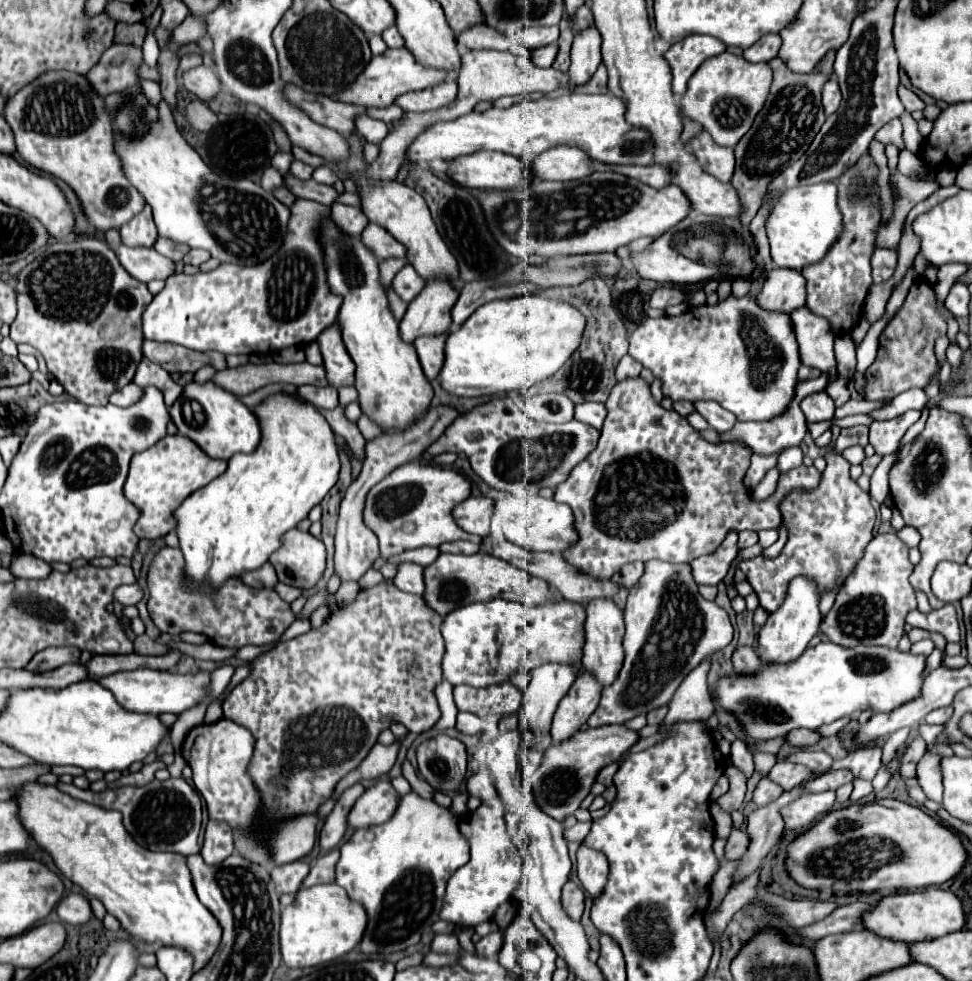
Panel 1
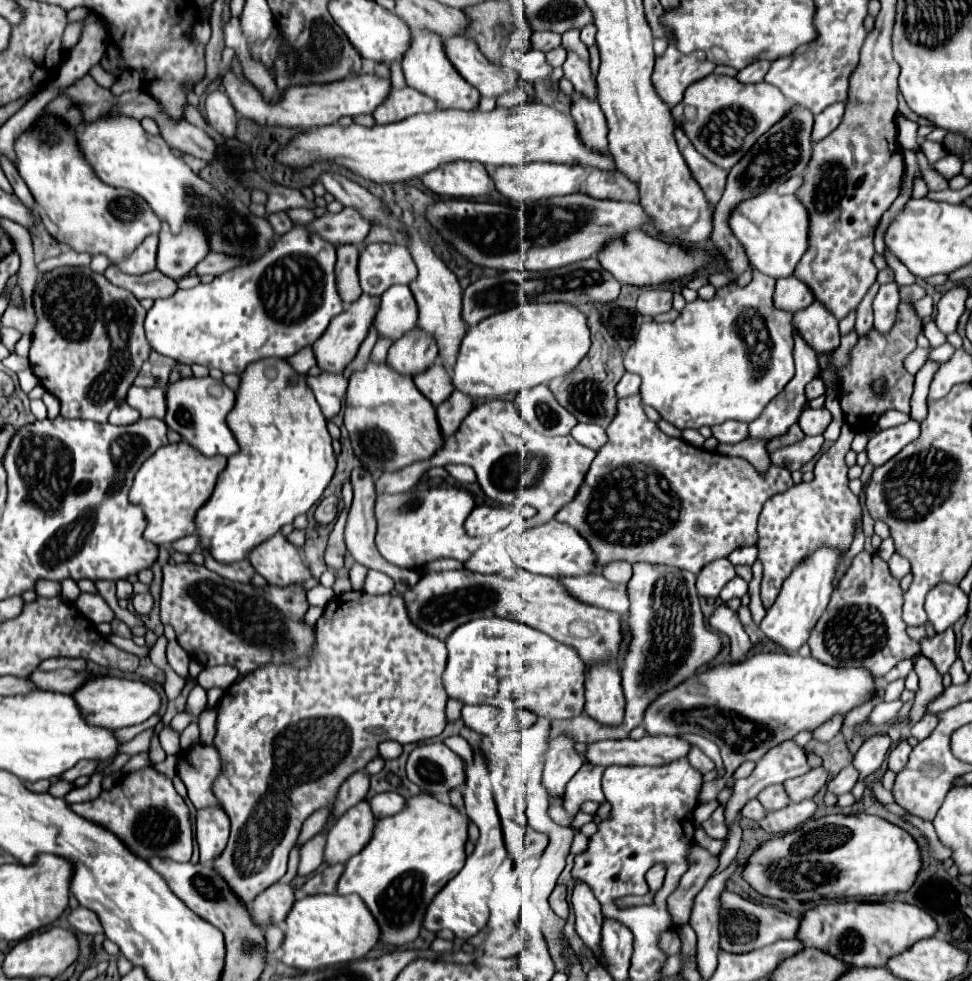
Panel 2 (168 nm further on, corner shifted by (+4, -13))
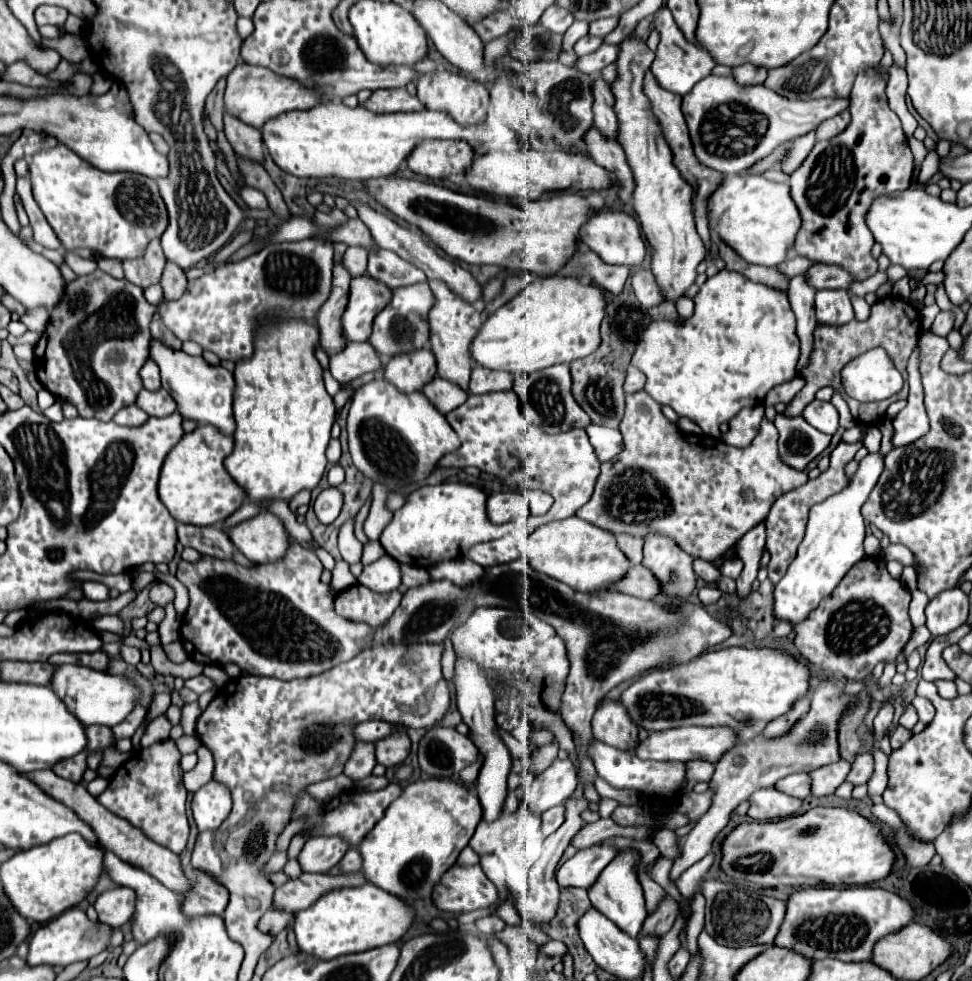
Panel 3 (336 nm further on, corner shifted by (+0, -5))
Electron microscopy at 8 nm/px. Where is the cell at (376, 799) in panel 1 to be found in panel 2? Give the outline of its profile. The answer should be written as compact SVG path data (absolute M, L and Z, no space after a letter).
M366 800L358 802L354 808L346 810L338 822L328 832L326 840L326 858L324 862L330 864L344 864L350 856L358 854L372 838L376 818L370 812Z

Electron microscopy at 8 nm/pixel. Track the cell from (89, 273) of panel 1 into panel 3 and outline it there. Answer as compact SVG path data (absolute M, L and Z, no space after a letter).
M94 270L92 274L66 282L60 302L50 312L48 328L34 348L34 366L40 384L48 392L72 402L82 418L112 420L114 412L126 404L134 404L138 392L142 390L138 372L150 356L150 322L154 312L156 308L146 302L142 288L128 280L116 280L102 270Z

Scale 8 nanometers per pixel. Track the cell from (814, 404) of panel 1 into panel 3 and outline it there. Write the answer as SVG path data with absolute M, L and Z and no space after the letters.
M812 400L806 408L804 408L804 420L814 426L820 432L826 434L834 434L838 430L838 410L830 404L830 402L820 402L820 400Z

